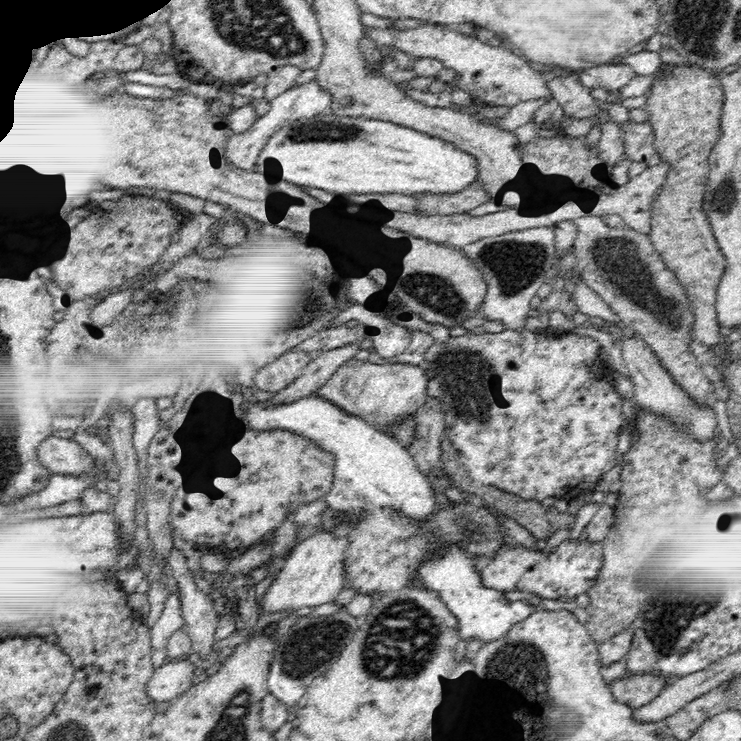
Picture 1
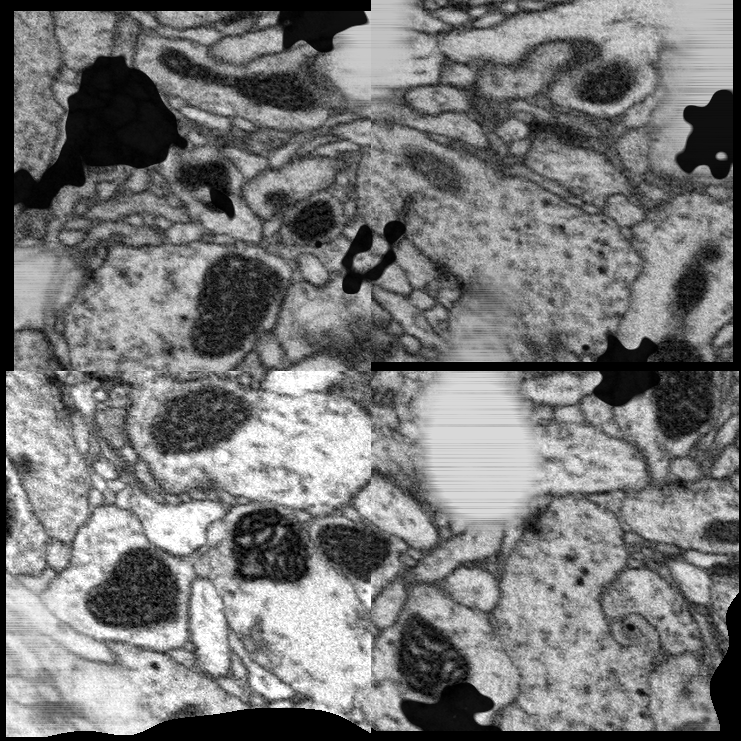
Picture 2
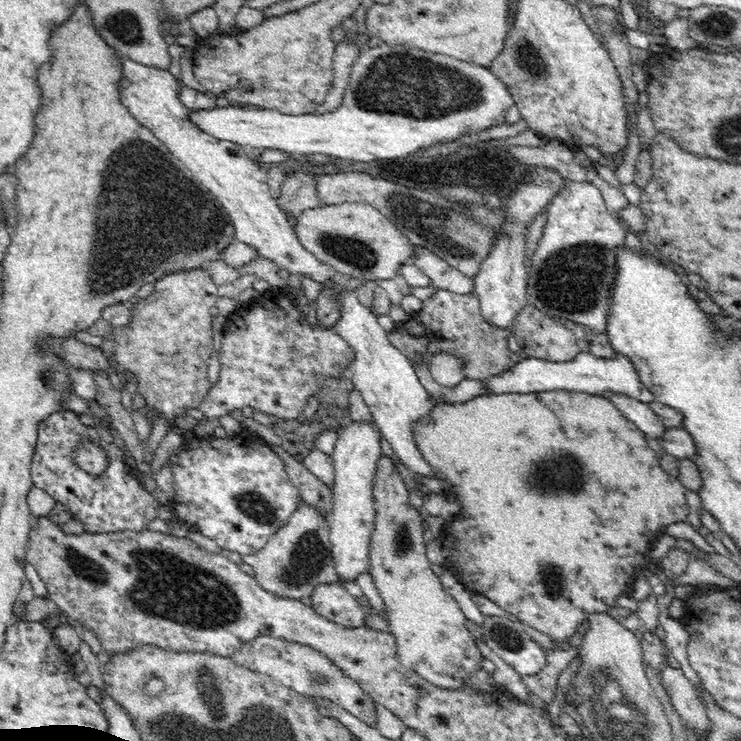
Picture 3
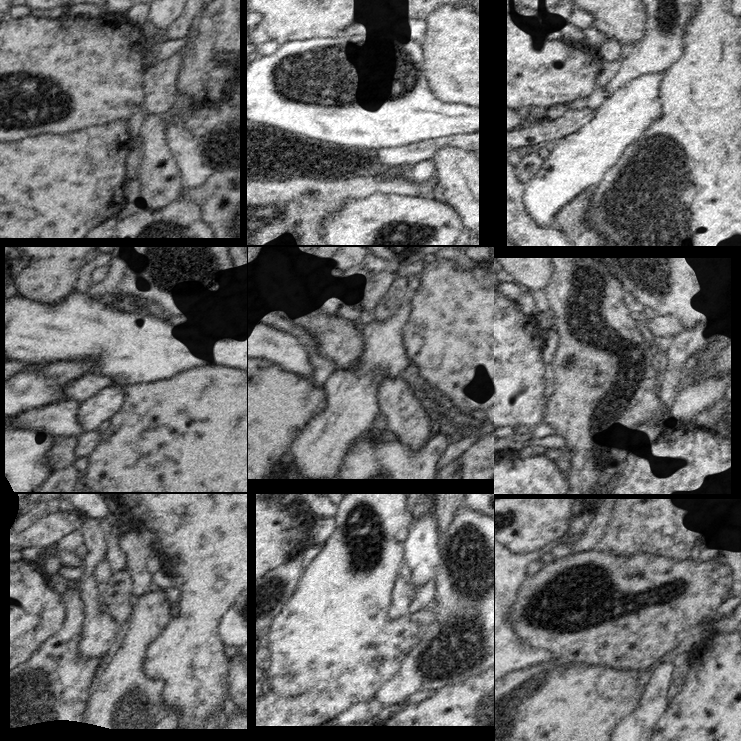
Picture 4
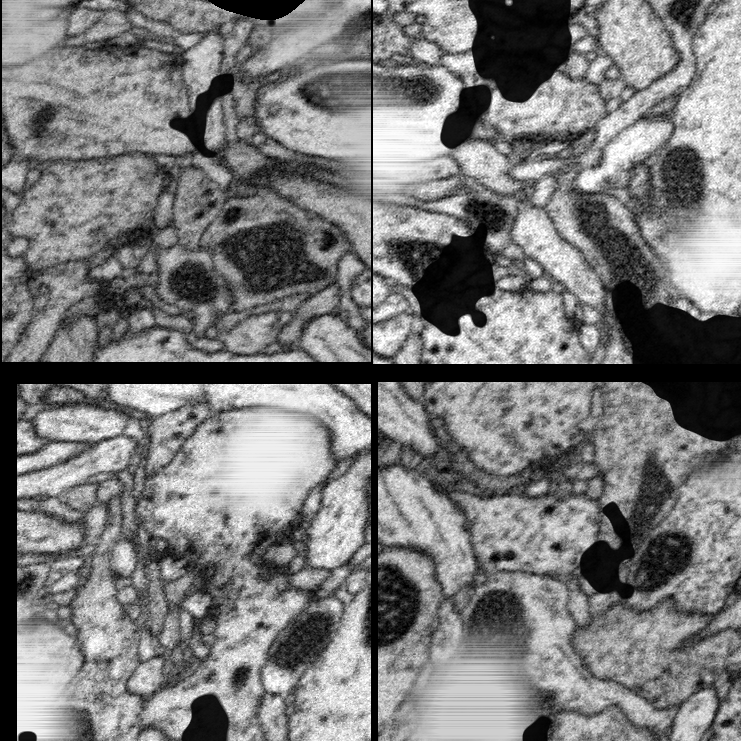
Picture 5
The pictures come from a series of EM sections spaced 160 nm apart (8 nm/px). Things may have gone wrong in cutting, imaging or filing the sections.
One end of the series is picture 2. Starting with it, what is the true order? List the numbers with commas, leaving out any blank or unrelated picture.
2, 1, 5, 4, 3

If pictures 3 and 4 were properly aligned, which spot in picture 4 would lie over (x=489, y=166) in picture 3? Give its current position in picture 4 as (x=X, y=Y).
(x=256, y=166)

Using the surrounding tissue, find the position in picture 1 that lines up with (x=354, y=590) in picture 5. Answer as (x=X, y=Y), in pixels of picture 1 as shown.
(x=339, y=625)

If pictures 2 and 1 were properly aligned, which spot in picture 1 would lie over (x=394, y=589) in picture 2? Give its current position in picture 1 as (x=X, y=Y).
(x=285, y=671)

